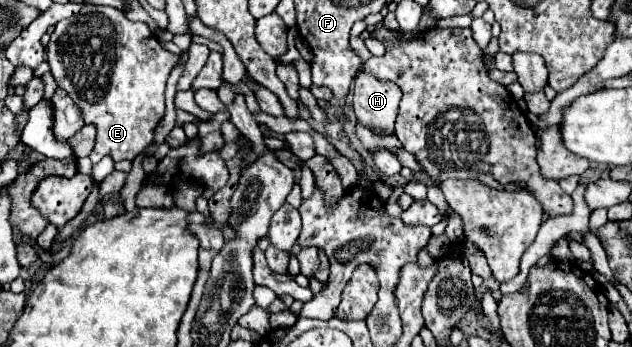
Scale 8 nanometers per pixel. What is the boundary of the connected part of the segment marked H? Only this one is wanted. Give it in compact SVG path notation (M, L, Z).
M360 71L354 79L354 111L366 127L394 129L400 103L400 87L392 81L378 81L376 75Z

